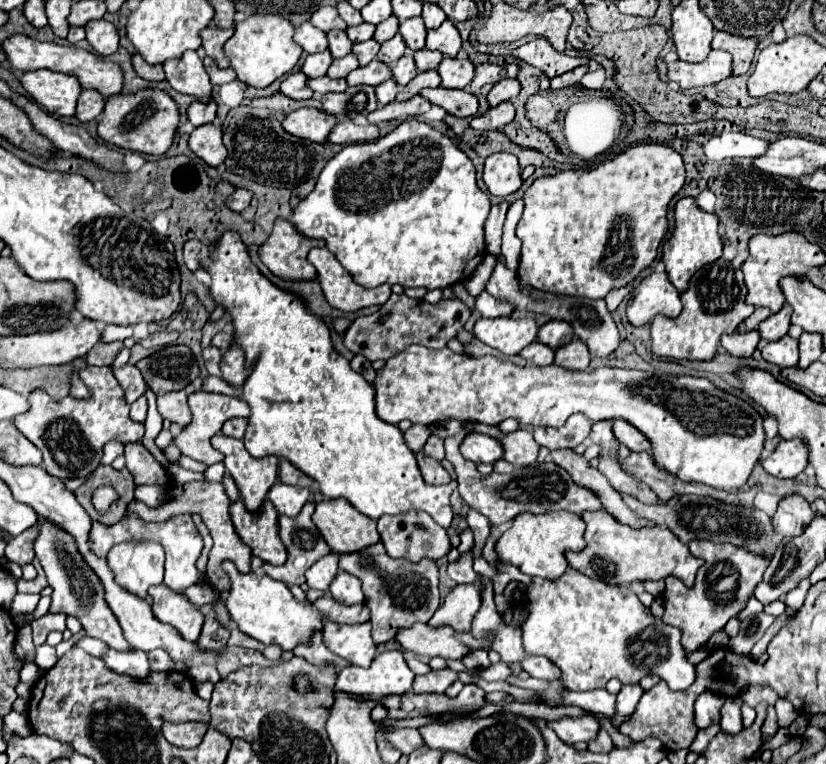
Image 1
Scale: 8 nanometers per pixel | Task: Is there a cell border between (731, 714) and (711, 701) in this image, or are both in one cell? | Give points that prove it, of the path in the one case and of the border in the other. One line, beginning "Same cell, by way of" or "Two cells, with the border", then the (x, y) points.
Two cells, with the border (718, 723), (719, 721), (721, 721), (721, 709), (723, 708), (723, 705), (726, 702), (725, 700), (727, 695)

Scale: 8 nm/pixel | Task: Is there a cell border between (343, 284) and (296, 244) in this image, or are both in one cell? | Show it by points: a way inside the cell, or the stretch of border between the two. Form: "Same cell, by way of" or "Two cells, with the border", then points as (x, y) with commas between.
Two cells, with the border (316, 280), (317, 272), (315, 267), (313, 267), (313, 265), (309, 263), (308, 254), (311, 249), (326, 246)

